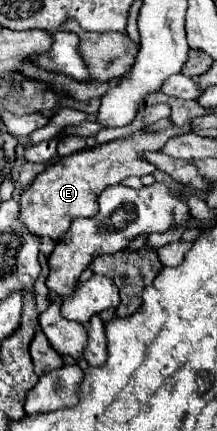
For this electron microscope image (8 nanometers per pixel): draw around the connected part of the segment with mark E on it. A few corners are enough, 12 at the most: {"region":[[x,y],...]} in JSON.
{"region":[[189,126],[59,158],[19,200],[19,222],[59,242],[107,186],[151,174],[143,152]]}

